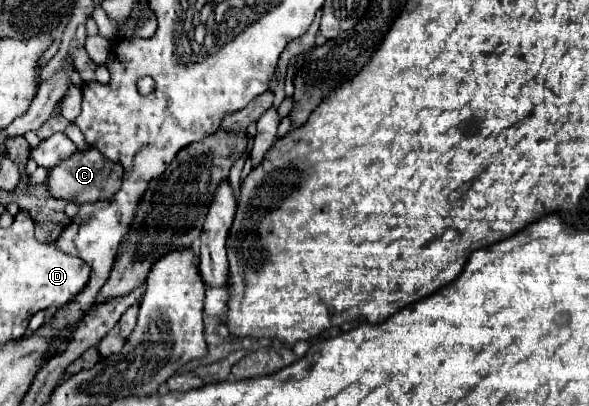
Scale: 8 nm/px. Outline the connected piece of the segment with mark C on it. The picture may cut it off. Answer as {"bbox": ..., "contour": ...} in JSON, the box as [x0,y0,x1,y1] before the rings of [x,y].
{"bbox":[48,148,120,204],"contour":[[[96,148],[76,152],[72,158],[62,160],[56,168],[50,170],[48,186],[50,186],[52,196],[64,198],[64,200],[74,200],[76,204],[90,204],[90,202],[106,200],[120,188],[120,164],[110,162]]]}

